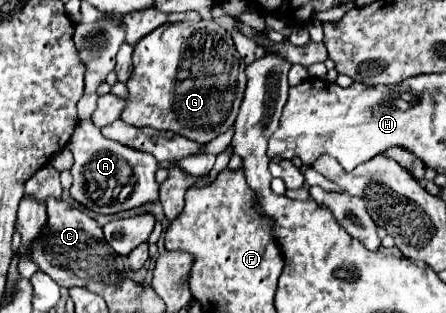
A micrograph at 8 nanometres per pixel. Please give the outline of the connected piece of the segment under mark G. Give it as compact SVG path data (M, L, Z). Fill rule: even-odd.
M205 20L163 24L163 28L155 28L151 36L145 36L143 40L139 40L139 44L135 44L133 66L135 66L133 74L125 84L129 88L125 110L121 114L121 120L125 124L137 128L149 126L155 130L167 130L185 136L197 144L207 144L219 134L233 128L247 84L245 80L247 64L239 58L231 34L227 34L219 24Z

